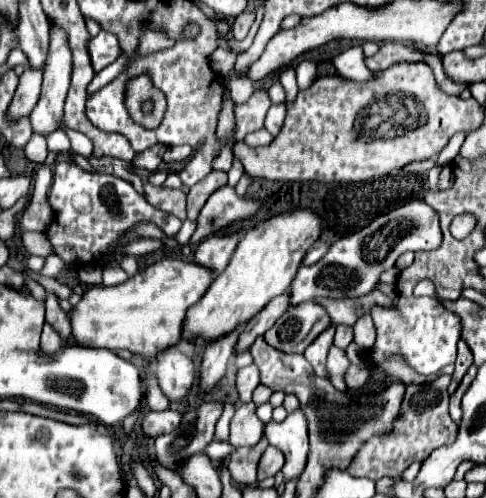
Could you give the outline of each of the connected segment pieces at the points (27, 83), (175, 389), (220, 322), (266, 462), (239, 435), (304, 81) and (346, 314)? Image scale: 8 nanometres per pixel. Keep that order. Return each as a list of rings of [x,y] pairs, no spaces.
[[[26,68],[20,76],[18,90],[12,98],[12,104],[8,108],[8,120],[16,122],[22,116],[28,116],[32,108],[36,106],[40,98],[40,86],[42,86],[42,72],[32,72],[32,68]]]
[[[168,346],[156,356],[156,378],[170,400],[182,400],[196,380],[194,364],[178,346]]]
[[[294,210],[272,216],[248,230],[240,238],[226,270],[212,280],[206,294],[188,310],[182,326],[182,340],[194,342],[196,338],[202,338],[204,342],[214,342],[234,332],[238,324],[254,318],[268,300],[284,294],[294,280],[304,254],[318,240],[320,228],[320,218],[314,212]]]
[[[268,446],[268,450],[264,452],[264,456],[258,464],[258,480],[274,476],[282,466],[284,466],[284,454],[278,448]]]
[[[254,402],[240,404],[230,422],[230,444],[234,444],[236,448],[254,446],[260,442],[262,436],[264,436],[264,422],[258,420]]]
[[[312,60],[300,62],[296,68],[296,76],[298,76],[298,88],[308,88],[316,80],[316,62]]]
[[[380,290],[372,292],[372,296],[364,296],[364,300],[316,300],[316,302],[326,306],[328,314],[336,324],[346,324],[346,326],[354,326],[356,320],[362,314],[370,314],[374,306],[382,306],[382,308],[394,306],[392,298],[388,298]]]

